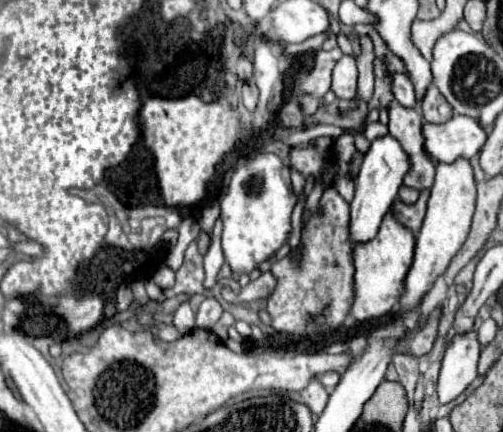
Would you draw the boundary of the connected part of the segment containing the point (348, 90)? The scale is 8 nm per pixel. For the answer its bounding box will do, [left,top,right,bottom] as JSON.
[331,55,357,99]

